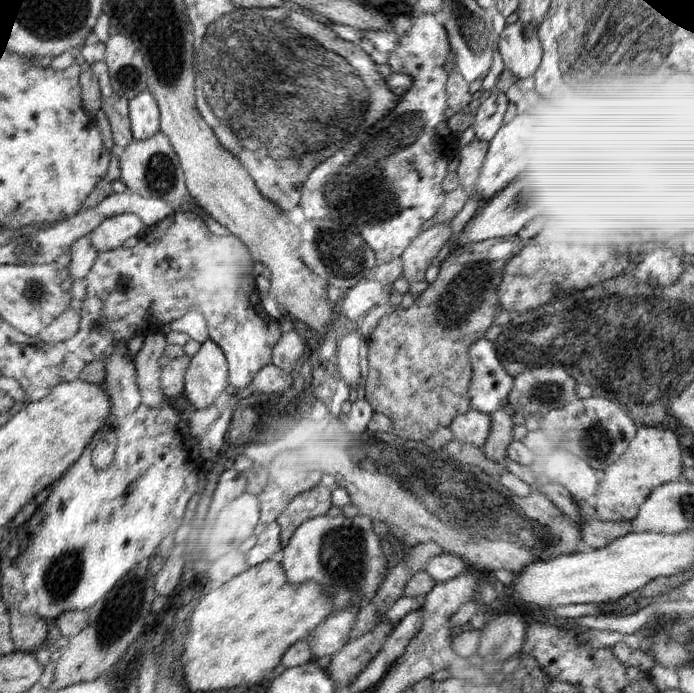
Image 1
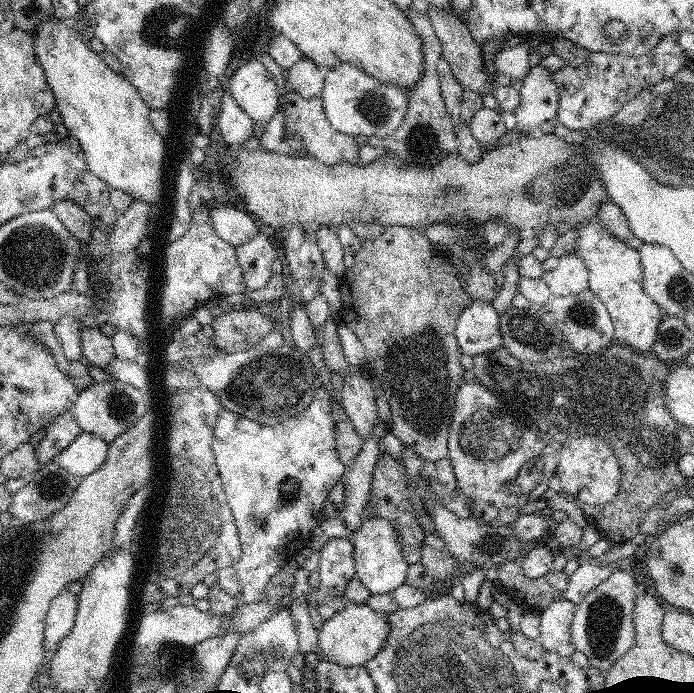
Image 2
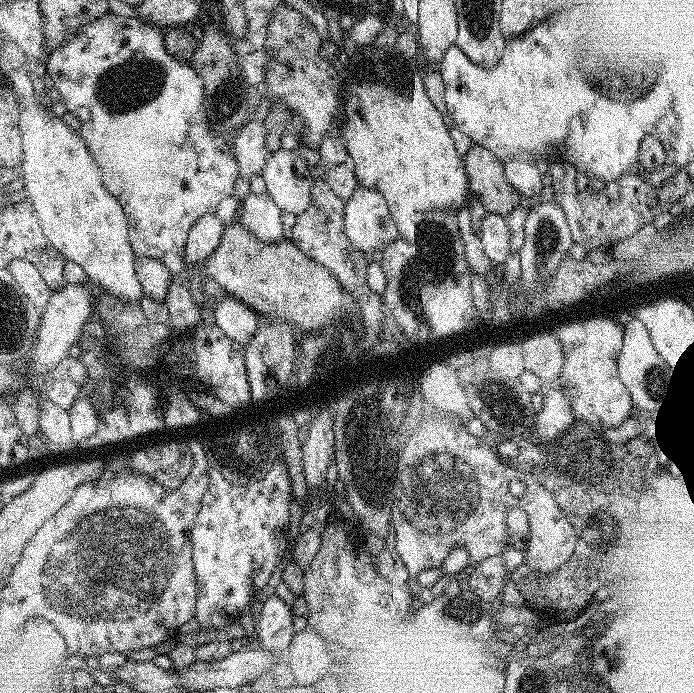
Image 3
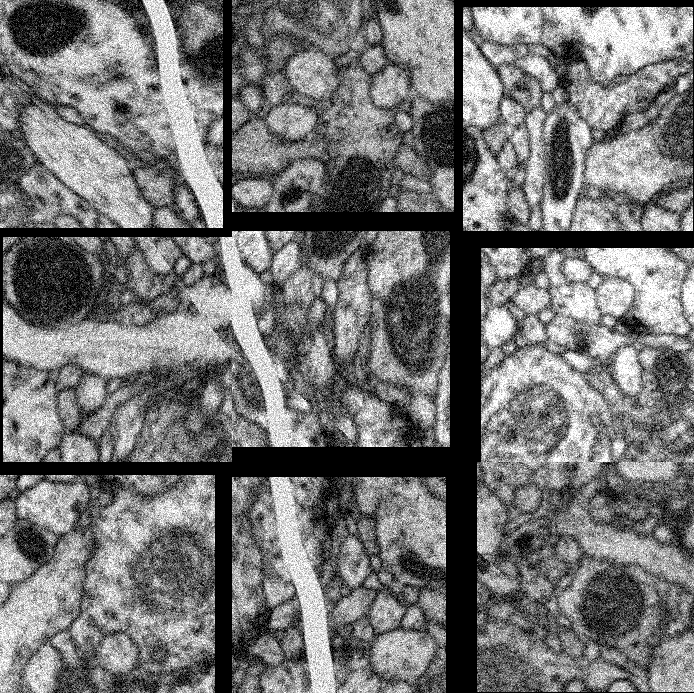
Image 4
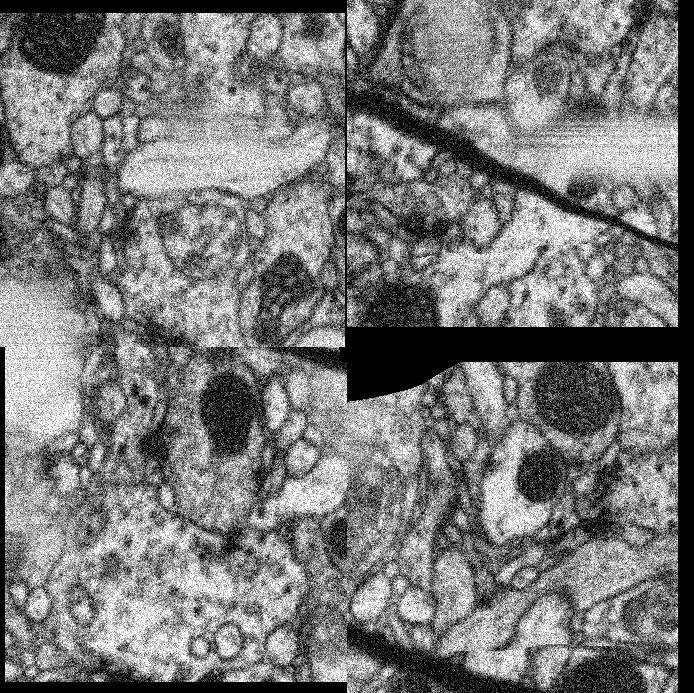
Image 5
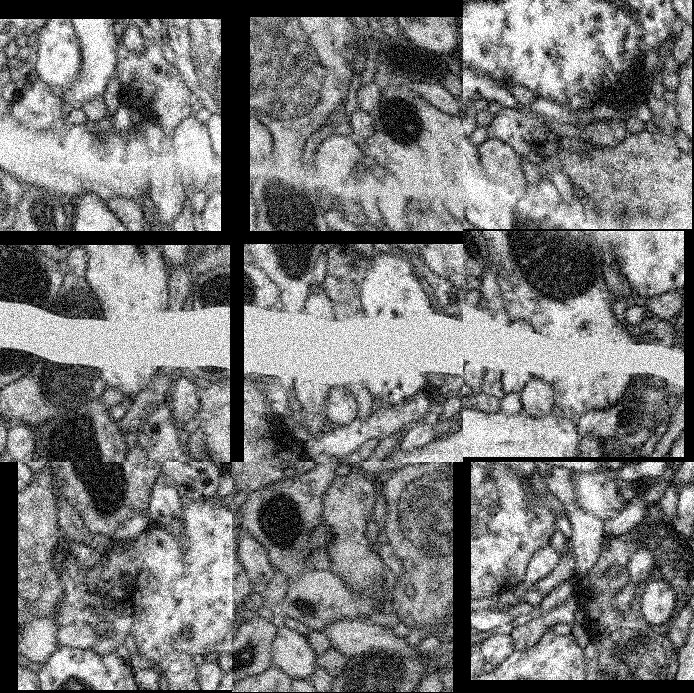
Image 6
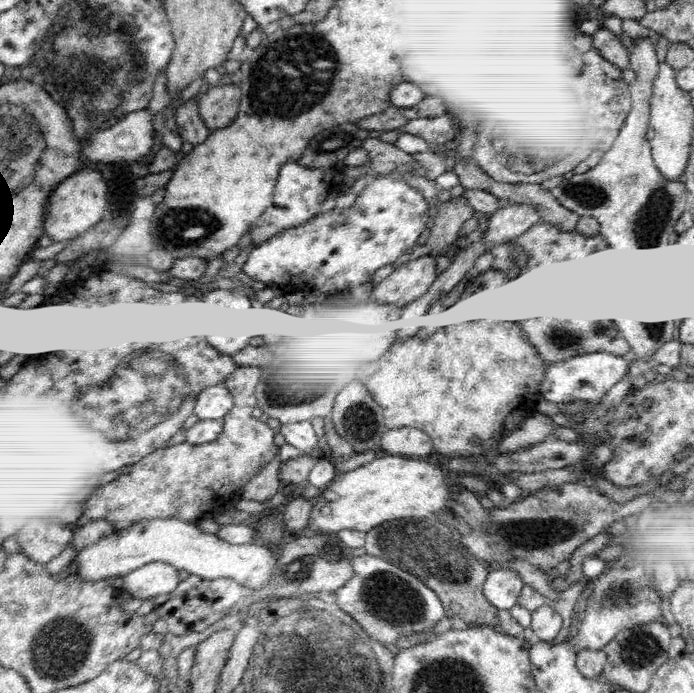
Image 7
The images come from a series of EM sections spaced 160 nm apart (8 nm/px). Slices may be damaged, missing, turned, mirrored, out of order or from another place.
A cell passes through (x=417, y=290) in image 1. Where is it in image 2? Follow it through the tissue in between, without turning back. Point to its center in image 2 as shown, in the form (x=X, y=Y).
(x=359, y=403)

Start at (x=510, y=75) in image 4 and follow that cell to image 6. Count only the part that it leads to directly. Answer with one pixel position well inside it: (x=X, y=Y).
(x=501, y=162)

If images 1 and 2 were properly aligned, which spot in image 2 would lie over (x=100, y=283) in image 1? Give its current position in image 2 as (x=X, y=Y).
(x=96, y=280)

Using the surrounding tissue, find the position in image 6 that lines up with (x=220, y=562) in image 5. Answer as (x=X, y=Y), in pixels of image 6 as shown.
(x=108, y=551)

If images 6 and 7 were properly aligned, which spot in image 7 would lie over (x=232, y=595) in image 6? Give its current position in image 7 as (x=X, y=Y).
(x=649, y=382)

